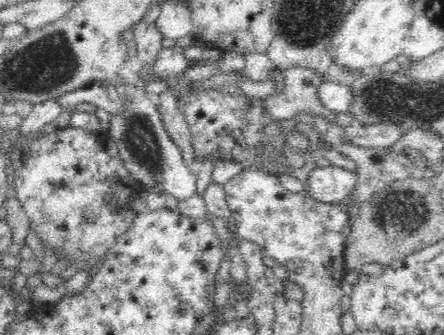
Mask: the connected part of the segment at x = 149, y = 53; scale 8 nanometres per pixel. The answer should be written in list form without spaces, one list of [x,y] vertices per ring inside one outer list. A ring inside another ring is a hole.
[[[143,17],[138,23],[135,23],[131,30],[138,48],[136,64],[150,65],[150,63],[154,63],[163,49],[162,33],[158,31],[156,24],[148,23],[146,17]]]

